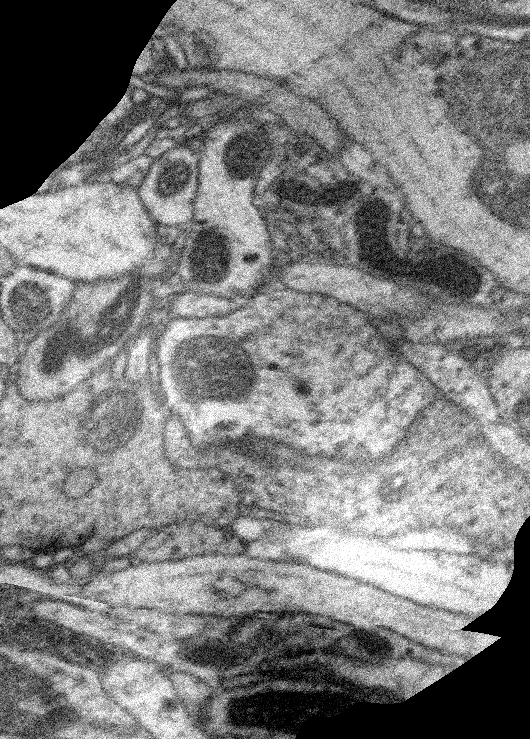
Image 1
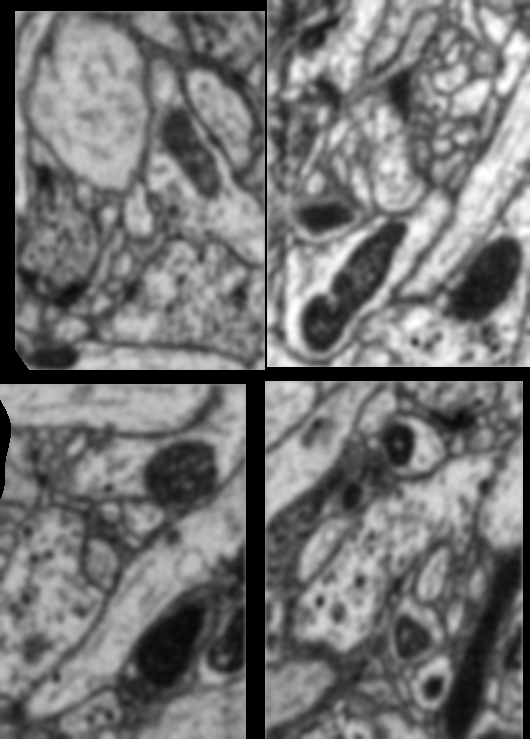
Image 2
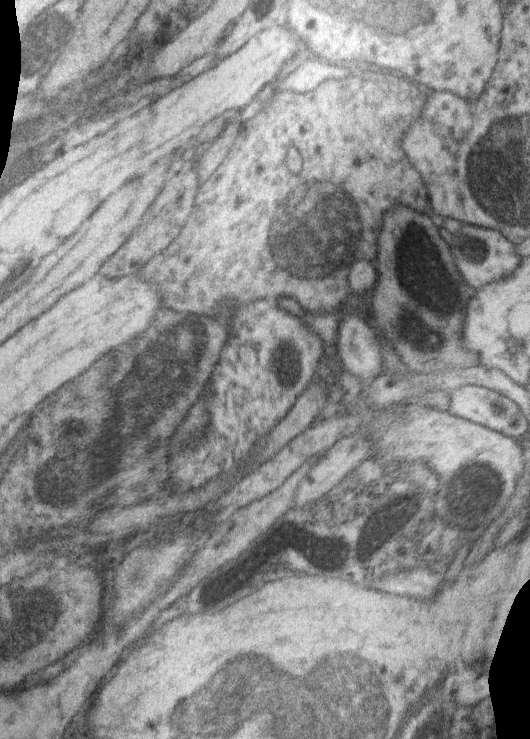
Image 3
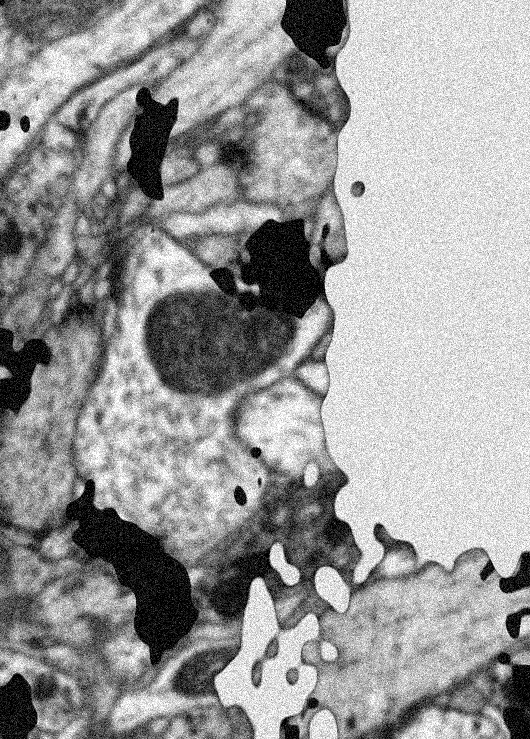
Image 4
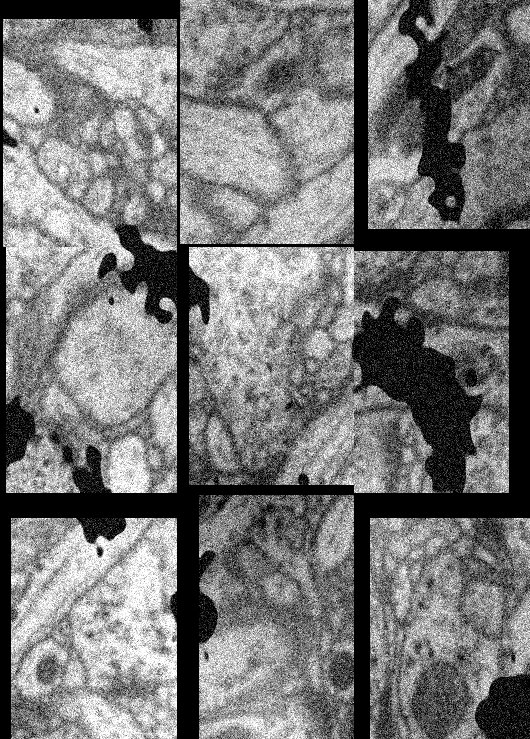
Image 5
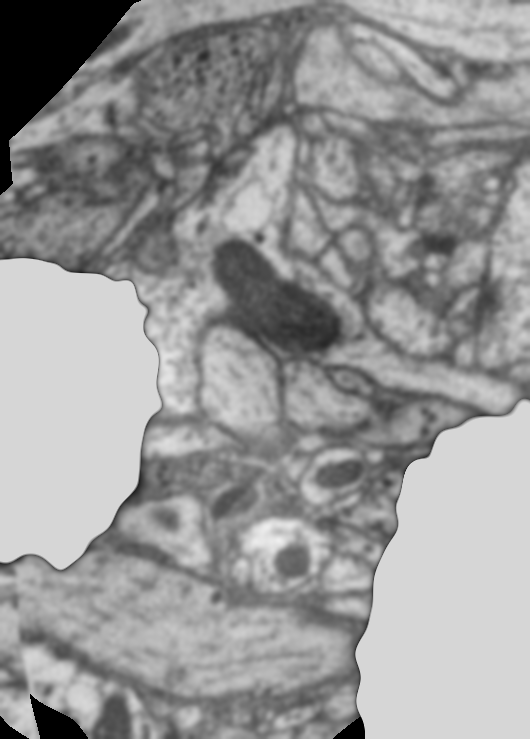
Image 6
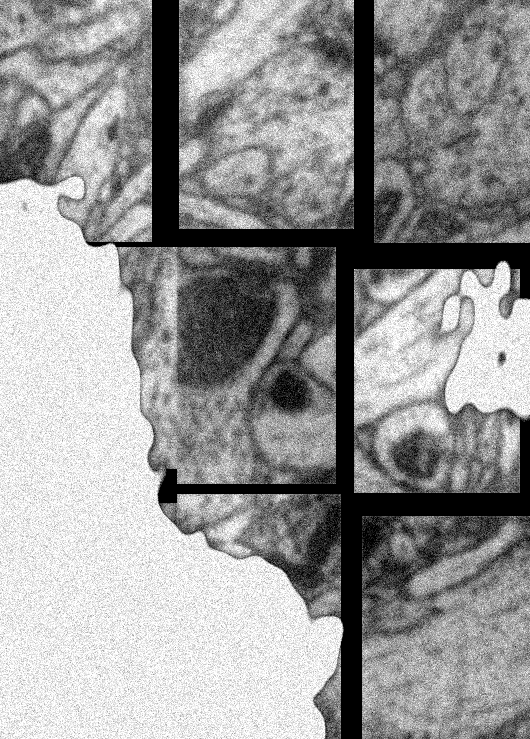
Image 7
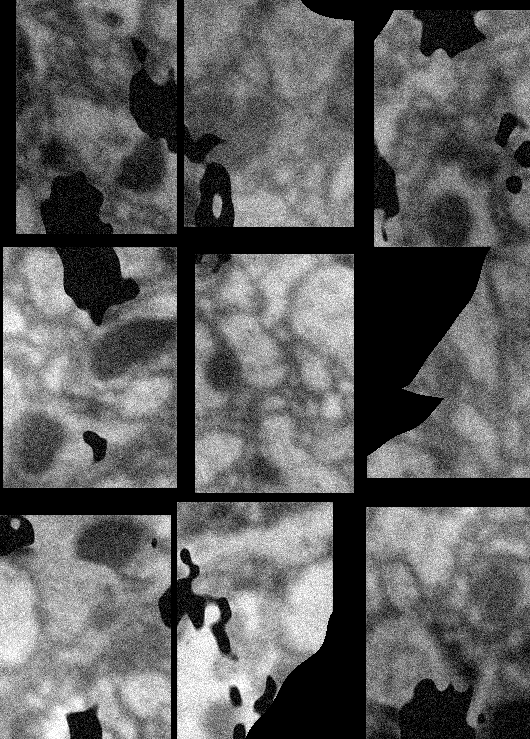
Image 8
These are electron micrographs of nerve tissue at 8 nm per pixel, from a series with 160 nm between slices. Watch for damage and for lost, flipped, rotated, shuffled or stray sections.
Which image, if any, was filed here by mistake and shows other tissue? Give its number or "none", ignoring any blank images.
8

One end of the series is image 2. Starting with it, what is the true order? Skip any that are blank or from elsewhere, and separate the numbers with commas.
2, 5, 6, 4, 7, 1, 3

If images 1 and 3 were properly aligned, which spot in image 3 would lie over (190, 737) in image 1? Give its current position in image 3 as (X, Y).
(46, 88)

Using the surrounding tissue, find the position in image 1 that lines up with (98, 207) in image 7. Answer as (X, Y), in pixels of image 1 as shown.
(168, 564)

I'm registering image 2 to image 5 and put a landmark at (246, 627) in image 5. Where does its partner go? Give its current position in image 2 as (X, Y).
(374, 633)

